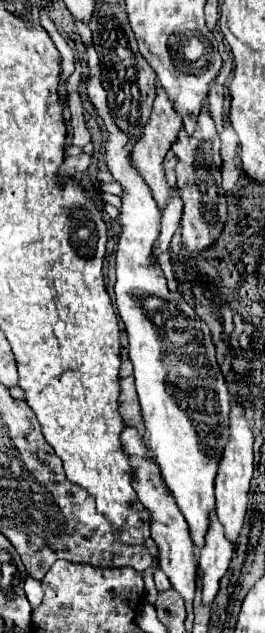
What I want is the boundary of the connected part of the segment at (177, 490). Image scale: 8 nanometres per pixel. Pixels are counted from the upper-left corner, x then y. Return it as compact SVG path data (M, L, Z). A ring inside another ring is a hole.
M87 75L87 89L85 95L89 103L95 107L97 115L103 119L103 127L107 131L107 143L105 143L105 165L113 177L115 183L121 185L123 195L121 195L121 207L119 207L119 241L117 241L117 251L115 251L115 261L117 261L117 281L115 281L115 297L117 297L117 311L121 321L125 323L125 331L129 337L129 359L133 363L133 377L137 385L137 395L139 395L139 405L141 405L141 415L145 421L147 429L147 443L149 449L155 453L157 465L161 469L163 481L177 499L177 505L189 525L191 539L195 547L203 547L205 543L205 533L209 525L209 513L215 509L215 473L219 467L219 459L223 453L223 447L227 443L227 427L229 427L229 391L223 379L223 373L217 365L215 359L215 345L211 341L211 333L207 329L207 323L195 315L195 309L177 293L169 291L167 281L163 277L163 271L159 265L153 263L153 243L159 235L159 207L153 199L151 189L147 183L139 177L131 151L127 149L129 137L123 133L113 115L109 113L107 107L107 93L99 81L97 75Z

